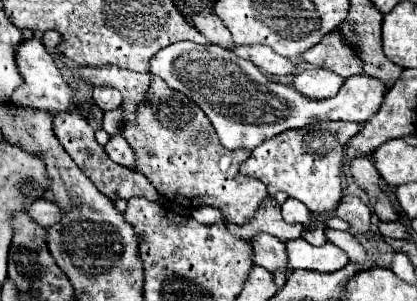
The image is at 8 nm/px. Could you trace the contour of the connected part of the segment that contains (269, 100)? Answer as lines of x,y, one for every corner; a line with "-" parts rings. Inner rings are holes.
178,41
160,49
150,59
150,73
160,75
172,89
190,97
214,125
220,143
226,149
256,149
266,139
314,121
356,121
366,123
382,105
386,85
370,75
348,77
338,95
326,101
310,101
294,93
292,85
268,81
250,61
236,57
218,45
198,45

